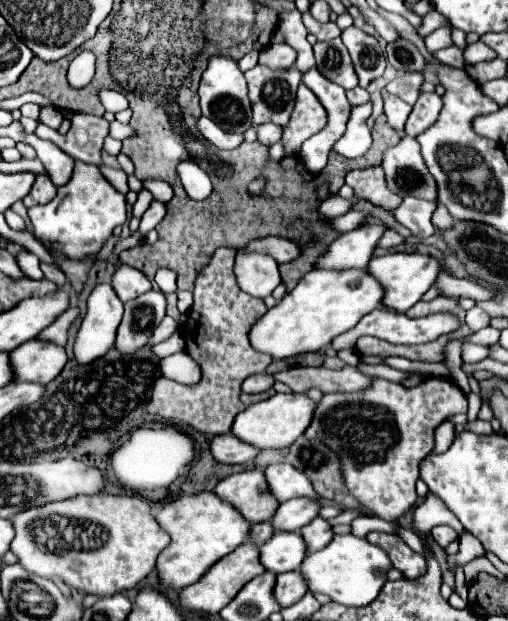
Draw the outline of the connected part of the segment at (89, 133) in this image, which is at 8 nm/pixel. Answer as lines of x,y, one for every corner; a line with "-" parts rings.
74,114
68,134
60,136
58,131
40,123
35,134
44,140
52,140
60,150
68,152
74,160
86,164
100,164
102,142
108,136
108,122
92,114

